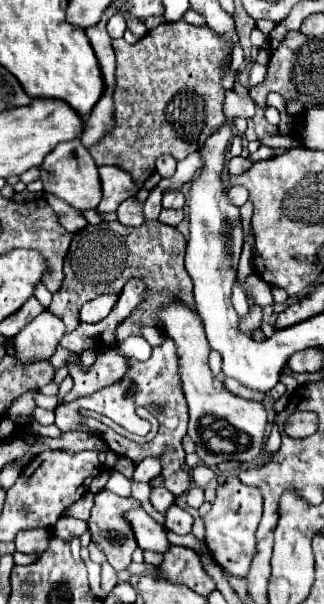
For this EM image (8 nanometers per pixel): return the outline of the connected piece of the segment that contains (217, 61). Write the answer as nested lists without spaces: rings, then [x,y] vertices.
[[[184,20],[166,22],[146,32],[136,44],[128,44],[124,38],[112,40],[112,48],[116,52],[116,90],[114,90],[114,106],[116,106],[116,126],[112,134],[106,134],[96,146],[90,148],[90,154],[96,166],[116,166],[126,170],[138,188],[144,186],[146,178],[156,170],[156,158],[162,154],[170,154],[176,160],[186,158],[196,152],[218,126],[224,122],[222,106],[224,94],[222,78],[230,72],[226,64],[230,42],[224,36],[214,34],[210,26],[192,26]]]

